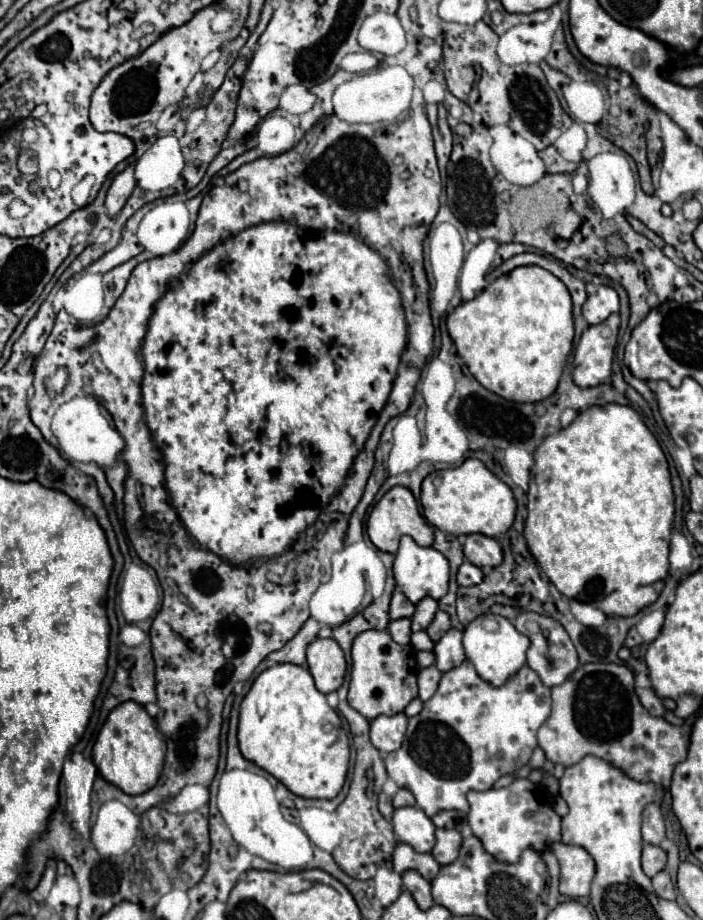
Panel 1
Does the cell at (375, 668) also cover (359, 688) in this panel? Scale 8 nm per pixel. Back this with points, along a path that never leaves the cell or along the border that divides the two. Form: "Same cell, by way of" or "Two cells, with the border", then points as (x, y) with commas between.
Same cell, by way of (373, 682)

